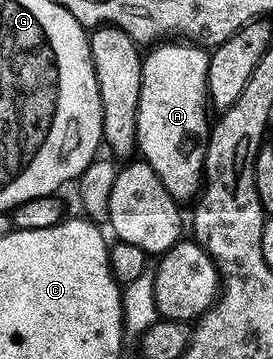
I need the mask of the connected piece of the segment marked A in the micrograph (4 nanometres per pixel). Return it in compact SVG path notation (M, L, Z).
M168 41L143 58L143 85L137 121L137 148L141 158L164 182L175 201L195 200L205 182L206 154L200 143L211 134L210 56L197 44Z

